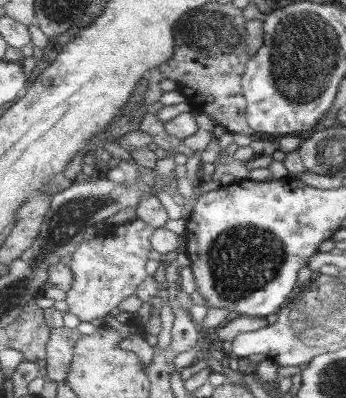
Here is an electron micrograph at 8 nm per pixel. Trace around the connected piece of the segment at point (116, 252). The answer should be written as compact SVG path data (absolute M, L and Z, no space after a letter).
M137 217L123 225L105 225L97 229L93 239L82 242L70 261L76 281L67 294L69 312L84 322L94 322L115 314L124 302L135 296L140 284L148 278L148 262L155 250L152 237L156 232L154 226Z

